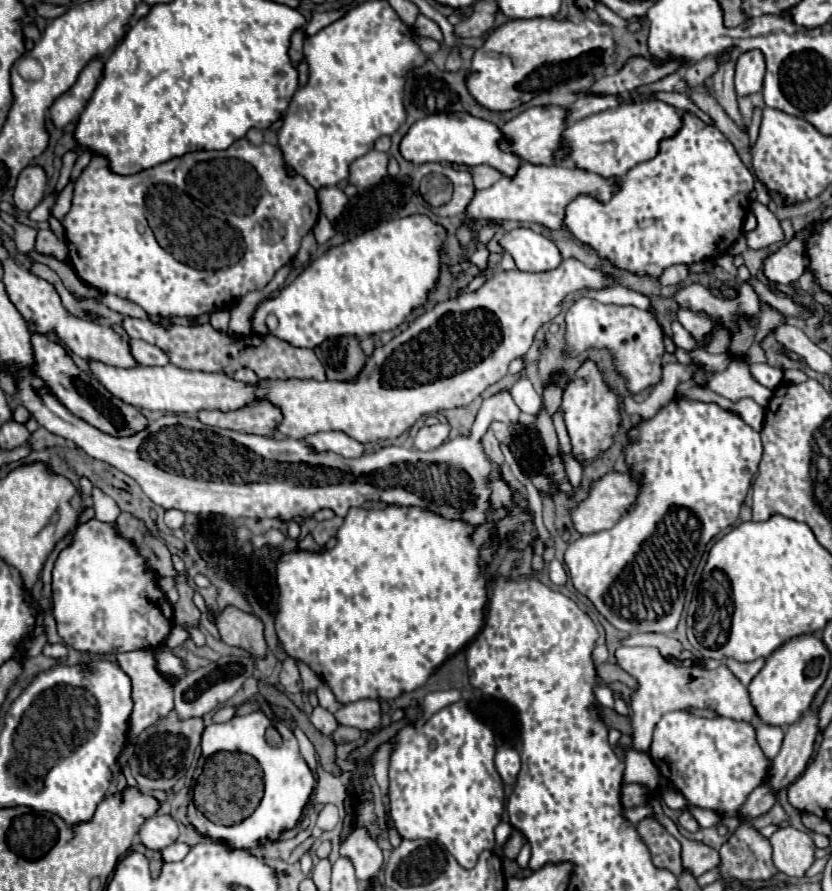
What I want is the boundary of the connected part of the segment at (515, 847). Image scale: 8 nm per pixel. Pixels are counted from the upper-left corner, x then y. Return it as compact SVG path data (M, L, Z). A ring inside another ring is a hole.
M514 830L514 834L512 834L512 838L508 840L508 844L506 844L506 848L504 848L504 856L506 858L510 858L510 860L514 860L518 853L520 852L520 848L522 848L522 844L526 842L526 838L518 832L518 830Z

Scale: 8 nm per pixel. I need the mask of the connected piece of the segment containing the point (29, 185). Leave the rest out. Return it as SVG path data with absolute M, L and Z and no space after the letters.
M28 166L20 172L14 188L14 206L22 212L34 210L34 206L44 198L46 174L38 166Z

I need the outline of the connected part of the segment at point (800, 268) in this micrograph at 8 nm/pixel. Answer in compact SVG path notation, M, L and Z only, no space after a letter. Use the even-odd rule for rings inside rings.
M800 230L788 244L784 244L778 252L774 252L764 262L764 274L770 282L776 284L794 284L806 270L806 256L804 256L804 240L808 230Z

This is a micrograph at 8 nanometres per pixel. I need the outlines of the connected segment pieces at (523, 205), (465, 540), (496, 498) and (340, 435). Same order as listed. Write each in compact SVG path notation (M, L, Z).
M522 164L514 178L502 176L496 184L486 190L478 190L466 208L468 218L498 218L498 220L520 220L536 222L552 230L564 230L564 212L570 200L576 200L582 194L594 196L598 202L610 200L618 192L618 178L604 178L580 168L562 168L562 166L542 166L542 164Z
M388 506L382 510L364 510L352 508L344 518L344 524L338 530L338 542L332 550L308 552L298 550L292 554L282 554L276 562L276 588L278 588L278 606L274 614L274 624L278 632L278 640L286 654L298 662L304 662L310 670L314 670L334 692L340 702L354 702L362 698L398 698L402 692L416 690L422 686L430 674L458 650L462 650L482 628L484 624L484 606L486 606L486 580L482 576L482 568L478 566L478 548L488 540L490 522L476 528L476 532L464 522L448 522L442 516L432 512L422 512L420 508L400 508Z
M494 472L492 476L494 476L494 482L492 482L492 508L498 508L502 504L508 504L512 508L514 506L512 504L512 492L510 492L508 484L500 478L498 472Z
M330 430L330 432L318 432L314 436L308 436L306 442L316 450L316 452L336 452L344 458L358 458L364 454L364 444L346 436L344 432Z

